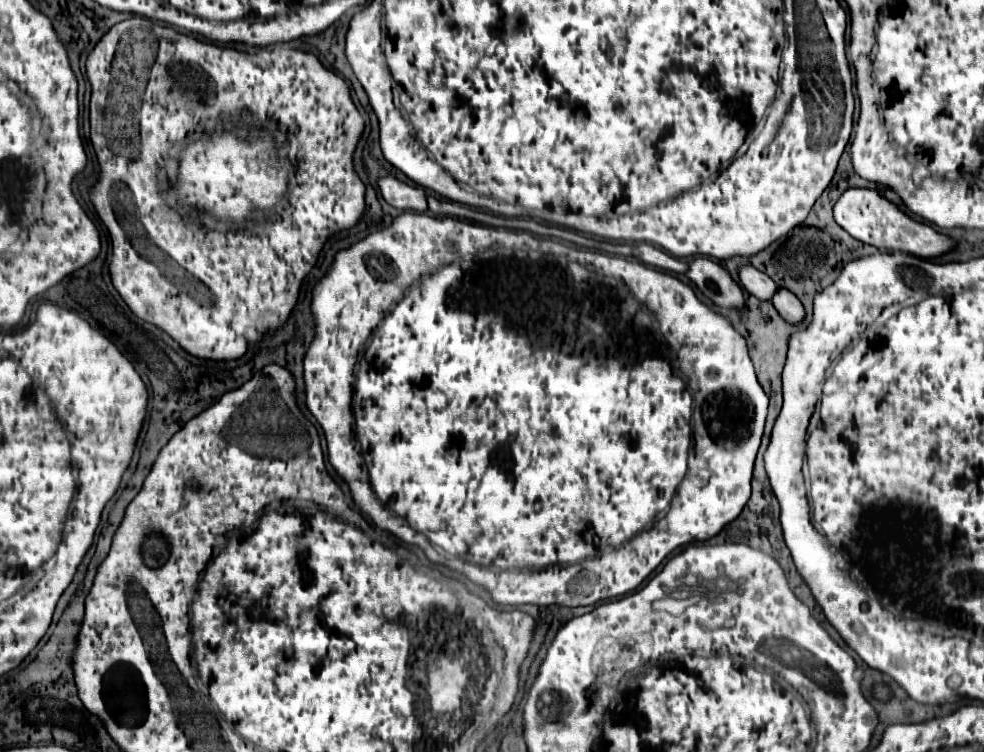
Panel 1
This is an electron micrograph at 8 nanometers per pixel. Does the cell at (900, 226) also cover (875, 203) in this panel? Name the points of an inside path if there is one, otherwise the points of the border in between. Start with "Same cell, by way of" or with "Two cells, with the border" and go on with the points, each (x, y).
Same cell, by way of (888, 214)

